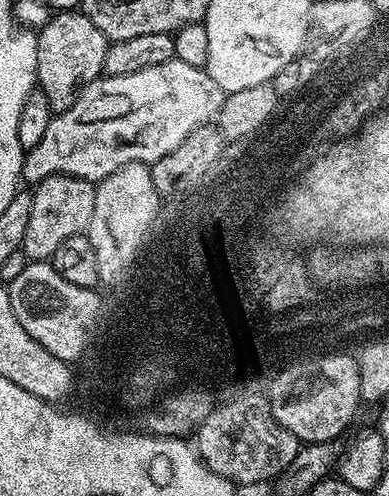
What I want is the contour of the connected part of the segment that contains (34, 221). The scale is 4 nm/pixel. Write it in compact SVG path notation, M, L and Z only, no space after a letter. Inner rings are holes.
M54 175L41 180L32 192L29 223L23 234L21 250L29 261L47 261L64 240L83 233L92 218L96 186L91 180Z

